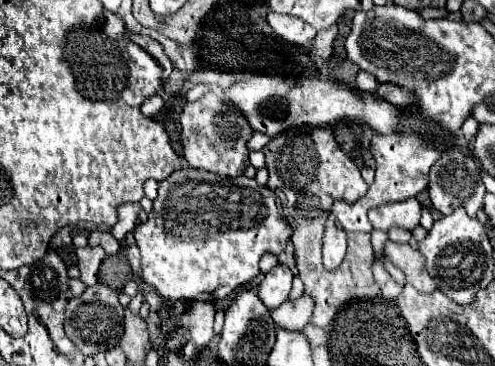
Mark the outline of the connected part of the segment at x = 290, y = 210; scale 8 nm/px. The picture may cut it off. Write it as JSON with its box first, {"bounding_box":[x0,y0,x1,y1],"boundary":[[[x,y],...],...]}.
{"bounding_box":[266,128,380,328],"boundary":[[[292,128],[278,134],[266,148],[266,168],[270,172],[268,188],[278,194],[284,216],[294,228],[292,244],[298,276],[304,282],[304,294],[314,298],[314,312],[310,324],[318,328],[330,326],[336,312],[352,300],[373,300],[380,298],[380,286],[372,276],[374,250],[370,244],[370,234],[348,232],[348,254],[344,262],[328,272],[322,266],[322,236],[324,222],[328,220],[334,200],[354,202],[362,198],[368,184],[360,176],[360,168],[340,150],[330,128]]]}

